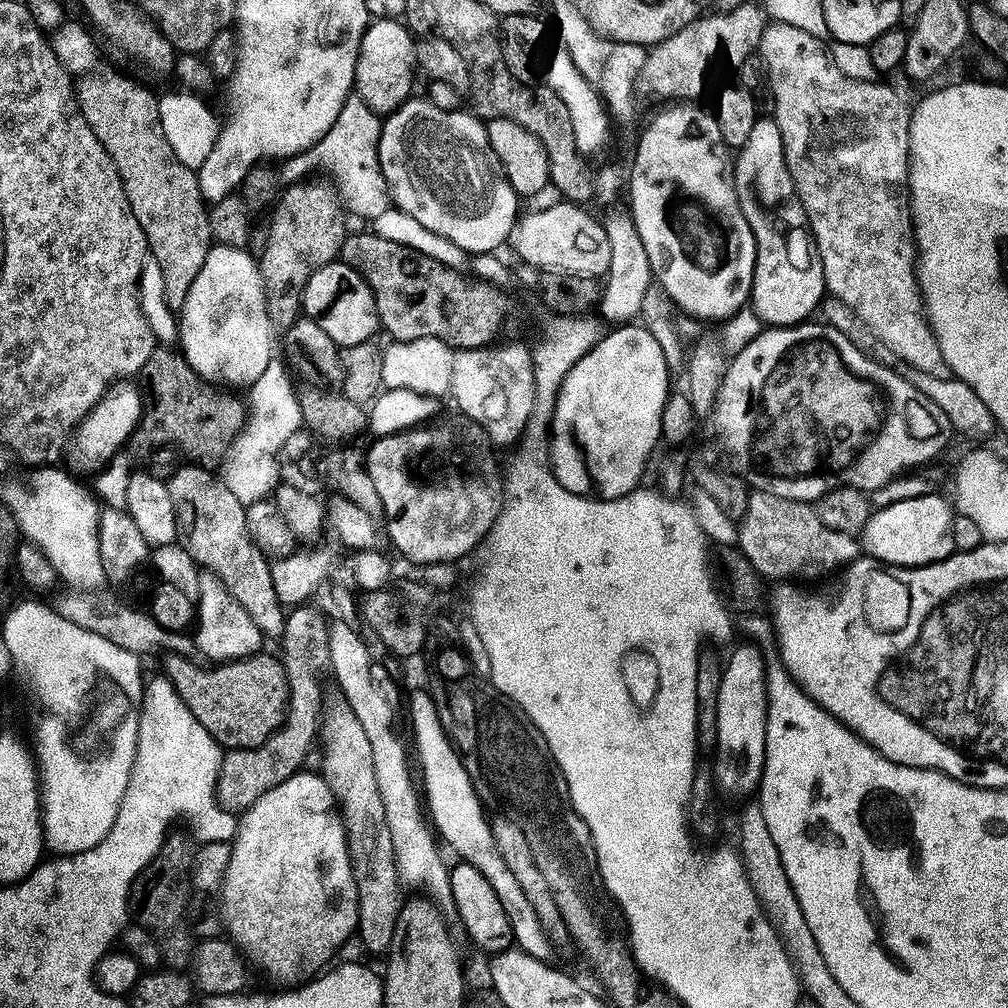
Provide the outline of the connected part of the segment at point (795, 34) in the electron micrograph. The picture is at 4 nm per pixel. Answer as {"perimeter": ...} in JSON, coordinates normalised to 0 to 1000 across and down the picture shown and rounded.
{"perimeter":[[[762,22],[759,26],[758,33],[755,36],[755,42],[752,49],[752,56],[755,56],[755,58],[758,59],[758,63],[762,66],[762,79],[766,82],[766,95],[770,98],[770,112],[768,112],[768,118],[772,125],[772,129],[776,129],[776,145],[778,146],[780,165],[784,169],[784,177],[788,181],[792,196],[800,208],[802,222],[806,225],[806,234],[810,237],[810,247],[813,253],[815,268],[817,269],[817,285],[826,295],[829,295],[833,297],[835,301],[838,301],[839,304],[855,317],[861,325],[862,330],[864,330],[868,336],[879,339],[879,343],[883,343],[883,347],[887,347],[887,351],[891,351],[891,355],[895,355],[895,359],[907,363],[907,367],[916,367],[918,371],[923,371],[927,375],[938,375],[939,373],[944,372],[944,368],[942,367],[942,363],[938,363],[938,355],[935,355],[935,347],[931,343],[931,335],[927,335],[927,331],[925,330],[925,323],[921,319],[921,312],[917,308],[917,298],[913,294],[913,281],[909,275],[909,230],[905,227],[905,194],[901,190],[901,154],[903,153],[903,121],[905,120],[903,103],[900,103],[900,101],[897,100],[881,83],[873,83],[874,81],[870,81],[869,79],[848,79],[839,73],[835,73],[835,69],[831,69],[831,65],[825,61],[825,53],[819,47],[819,44],[817,48],[817,43],[818,41],[814,39],[814,37],[809,36],[808,34],[800,34],[800,30],[792,30],[792,26]]]}

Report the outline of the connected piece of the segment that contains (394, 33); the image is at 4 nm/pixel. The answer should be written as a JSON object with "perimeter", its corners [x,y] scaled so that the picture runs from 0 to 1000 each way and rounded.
{"perimeter":[[[373,18],[366,23],[355,50],[352,94],[371,112],[384,113],[398,107],[409,95],[408,79],[414,71],[414,41],[410,33],[393,18]]]}

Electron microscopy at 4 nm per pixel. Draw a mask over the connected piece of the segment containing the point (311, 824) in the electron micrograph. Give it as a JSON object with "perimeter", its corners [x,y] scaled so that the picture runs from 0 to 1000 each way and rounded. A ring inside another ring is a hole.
{"perimeter":[[[299,764],[288,772],[284,772],[284,776],[272,780],[272,784],[264,784],[264,788],[260,788],[260,792],[256,792],[256,796],[252,796],[252,800],[248,800],[237,811],[234,828],[229,838],[228,855],[224,859],[224,867],[216,890],[218,912],[225,932],[238,941],[239,948],[253,963],[255,960],[256,963],[263,964],[272,975],[282,976],[278,978],[298,978],[309,973],[326,955],[324,952],[348,929],[350,932],[355,915],[355,883],[349,866],[349,852],[345,846],[345,832],[341,826],[341,814],[337,812],[333,793],[329,790],[329,785],[325,783],[325,777],[314,767]]]}

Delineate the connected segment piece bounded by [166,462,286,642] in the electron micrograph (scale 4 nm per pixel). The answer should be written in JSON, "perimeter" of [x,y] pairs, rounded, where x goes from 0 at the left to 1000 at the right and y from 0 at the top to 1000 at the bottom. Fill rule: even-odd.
{"perimeter":[[[193,458],[184,459],[184,464],[179,464],[171,473],[166,473],[165,479],[169,486],[169,494],[173,498],[173,510],[175,511],[175,526],[177,538],[192,554],[192,558],[205,570],[214,571],[224,585],[248,609],[249,616],[258,626],[259,632],[277,636],[282,630],[282,617],[284,614],[283,600],[278,598],[272,579],[270,577],[270,564],[267,553],[263,552],[255,540],[248,534],[248,526],[244,526],[244,502],[232,492],[228,483],[222,480],[217,471],[214,472],[209,463],[199,462]]]}

